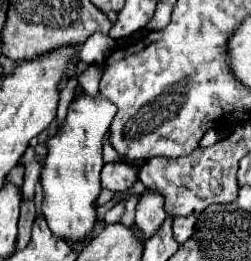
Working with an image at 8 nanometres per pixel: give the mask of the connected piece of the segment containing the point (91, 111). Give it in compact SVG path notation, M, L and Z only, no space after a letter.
M101 93L95 97L81 95L77 101L69 105L67 117L59 127L57 135L45 141L47 159L41 169L41 187L43 187L43 203L41 211L49 225L49 229L69 243L83 241L95 225L95 207L93 201L101 193L99 173L103 169L103 135L107 133L117 107L105 99Z

